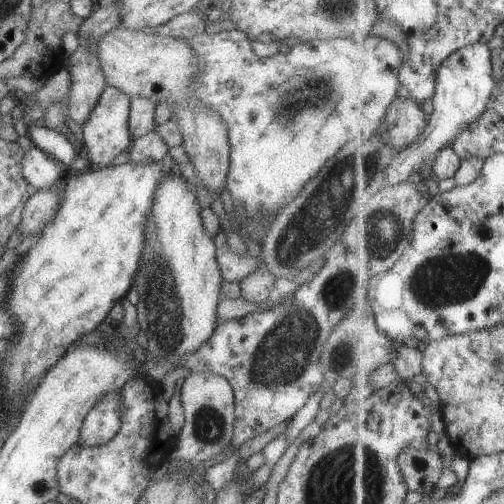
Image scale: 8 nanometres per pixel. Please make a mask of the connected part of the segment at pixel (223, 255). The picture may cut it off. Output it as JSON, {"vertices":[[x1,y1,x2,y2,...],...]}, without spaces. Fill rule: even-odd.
{"vertices":[[217,233,212,239,215,245,215,260,222,280,238,284,256,269,258,258,249,257,245,253,237,256,237,254,230,252,223,233]]}

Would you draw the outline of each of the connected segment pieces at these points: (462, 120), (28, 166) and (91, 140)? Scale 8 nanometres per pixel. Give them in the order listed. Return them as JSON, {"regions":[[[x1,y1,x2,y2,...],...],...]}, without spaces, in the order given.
{"regions":[[[475,43,450,54,438,70,436,91,432,98,433,112,426,130,417,141,397,152,397,156,387,169,383,187,405,183,407,178,415,170,419,170,425,162,429,162,429,160,435,162,439,150,449,145,452,146,455,138,485,112,491,94,494,93,495,85,493,66,491,66,491,50,487,43]],[[32,147,24,152,21,172,25,182,35,190,48,190,60,177,65,177,67,168,40,148]],[[105,85,96,105,90,110,82,124,81,153,91,167,106,167,120,152,130,148,132,138,128,129,130,98,115,87]]]}

